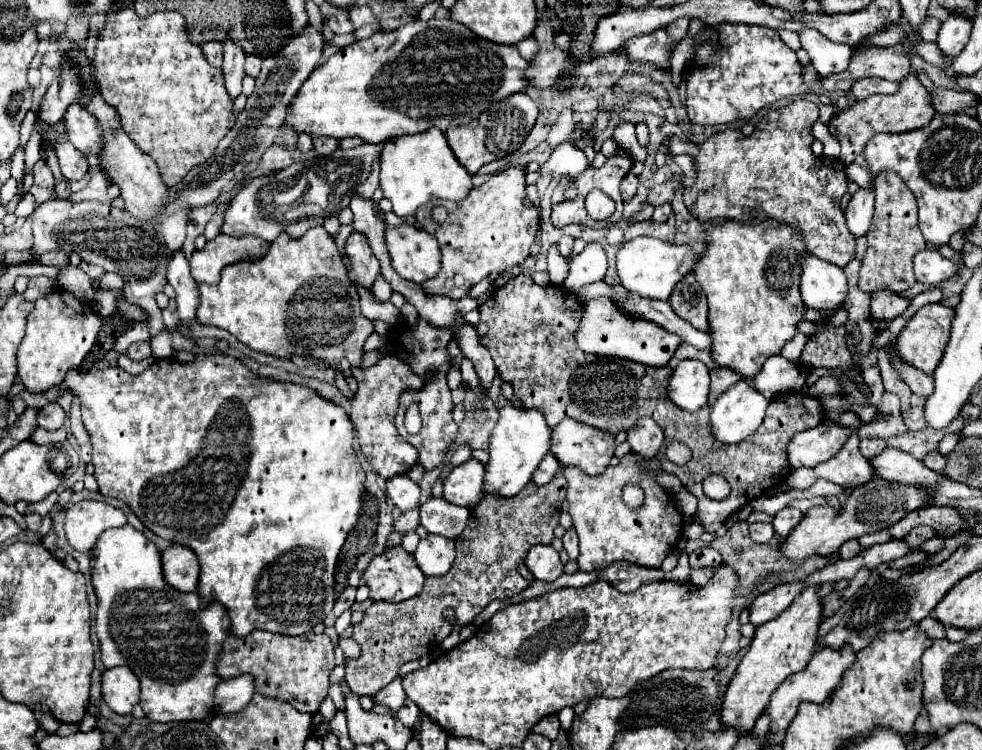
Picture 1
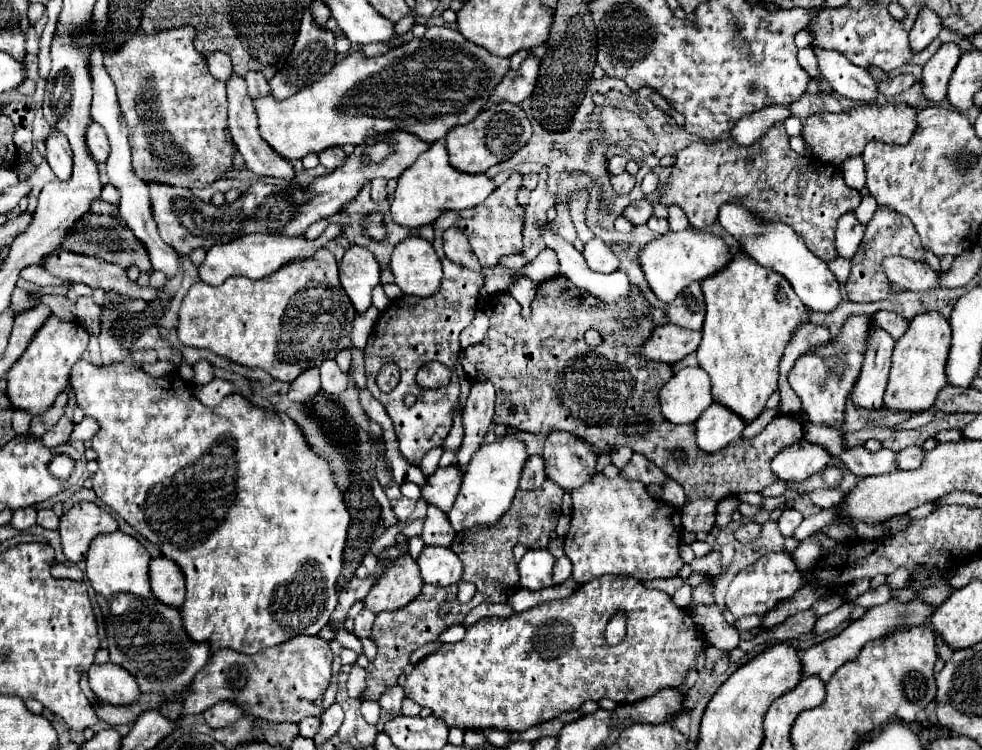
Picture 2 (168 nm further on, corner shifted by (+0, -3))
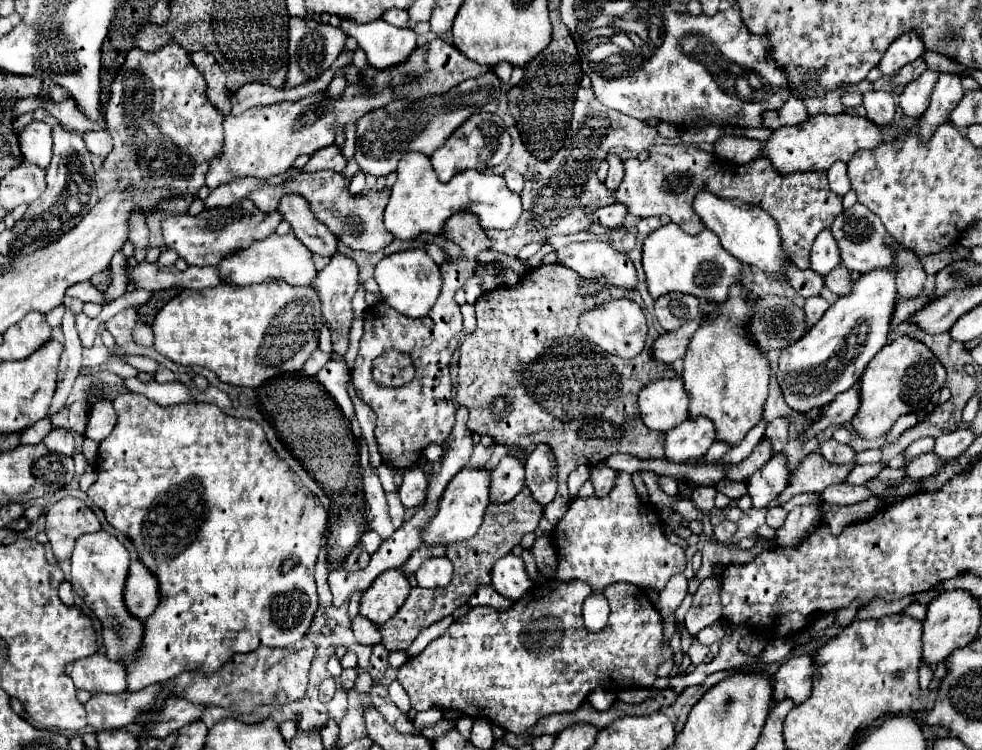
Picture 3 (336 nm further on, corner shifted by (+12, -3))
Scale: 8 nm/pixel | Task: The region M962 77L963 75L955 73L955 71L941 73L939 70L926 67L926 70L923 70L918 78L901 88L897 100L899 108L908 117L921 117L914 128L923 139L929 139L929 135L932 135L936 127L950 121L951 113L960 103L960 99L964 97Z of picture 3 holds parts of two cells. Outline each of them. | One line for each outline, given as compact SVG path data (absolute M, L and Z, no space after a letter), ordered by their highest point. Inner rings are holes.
M926 67L918 78L901 88L897 102L906 116L921 117L924 115L940 73L939 70Z
M955 71L940 73L928 109L921 116L919 123L914 125L916 132L923 139L929 139L929 135L932 135L936 127L950 121L951 113L960 103L960 99L964 97L962 77L963 75Z

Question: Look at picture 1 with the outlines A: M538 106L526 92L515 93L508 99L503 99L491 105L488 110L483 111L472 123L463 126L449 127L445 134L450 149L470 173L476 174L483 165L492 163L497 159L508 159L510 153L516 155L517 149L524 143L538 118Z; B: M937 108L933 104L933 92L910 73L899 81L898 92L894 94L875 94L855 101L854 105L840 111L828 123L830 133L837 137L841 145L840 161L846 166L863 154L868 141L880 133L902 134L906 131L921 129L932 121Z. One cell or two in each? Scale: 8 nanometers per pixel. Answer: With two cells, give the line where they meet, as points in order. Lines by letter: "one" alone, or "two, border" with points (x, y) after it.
A: one
B: one

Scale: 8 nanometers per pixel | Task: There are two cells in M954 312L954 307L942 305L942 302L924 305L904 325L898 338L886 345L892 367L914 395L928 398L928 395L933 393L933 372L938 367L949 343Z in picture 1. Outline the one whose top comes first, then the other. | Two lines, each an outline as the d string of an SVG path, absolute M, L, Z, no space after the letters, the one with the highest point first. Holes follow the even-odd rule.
M942 302L924 305L911 319L904 325L900 335L895 340L898 357L909 366L915 367L927 375L933 376L933 372L938 367L945 348L951 337L951 323L955 308L942 305Z
M890 341L886 345L886 349L888 349L888 357L890 358L892 367L896 369L898 375L900 375L900 379L910 387L911 392L914 395L921 395L922 397L928 398L928 395L931 395L934 390L933 376L927 375L920 370L915 370L915 367L909 366L907 362L903 362L898 357L895 341Z

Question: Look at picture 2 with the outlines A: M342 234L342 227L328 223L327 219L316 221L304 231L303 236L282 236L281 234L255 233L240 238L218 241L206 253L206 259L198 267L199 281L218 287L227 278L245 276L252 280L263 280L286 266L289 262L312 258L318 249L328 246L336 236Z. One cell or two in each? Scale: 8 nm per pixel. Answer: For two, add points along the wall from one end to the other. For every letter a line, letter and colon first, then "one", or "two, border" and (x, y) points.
A: two, border (329, 223), (314, 238), (306, 238), (303, 234)

